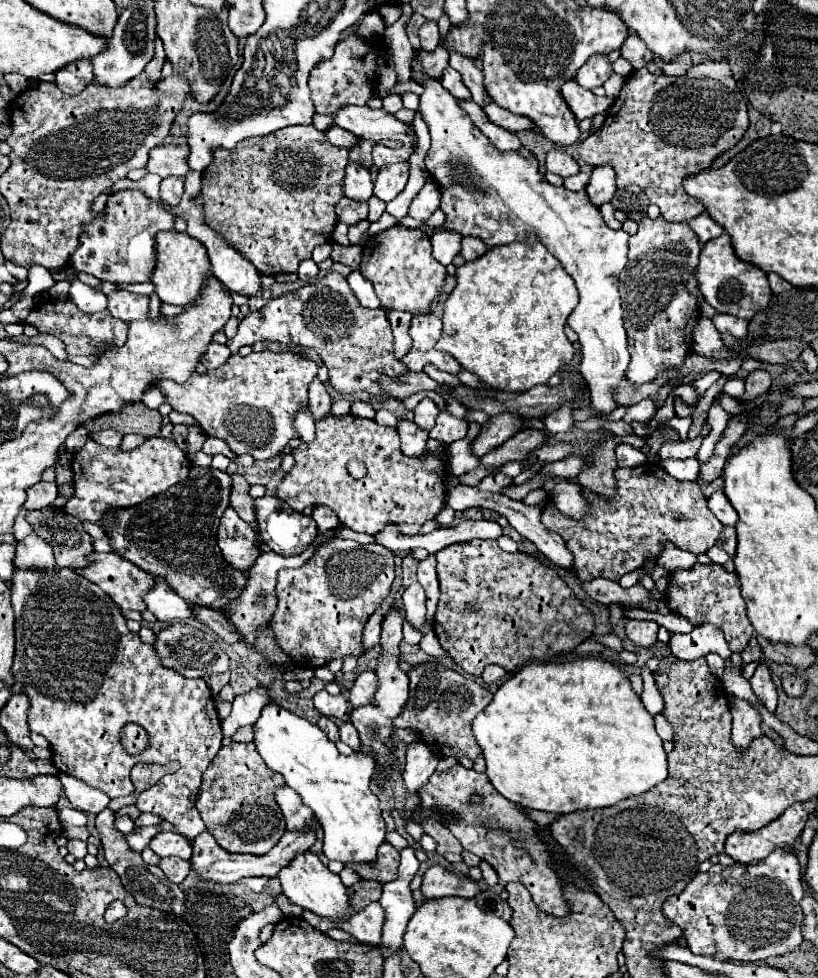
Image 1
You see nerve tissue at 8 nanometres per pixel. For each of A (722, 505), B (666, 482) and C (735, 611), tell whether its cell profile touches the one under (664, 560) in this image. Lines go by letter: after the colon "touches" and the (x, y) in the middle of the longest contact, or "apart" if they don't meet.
A: apart
B: touches (677, 546)
C: touches (683, 568)

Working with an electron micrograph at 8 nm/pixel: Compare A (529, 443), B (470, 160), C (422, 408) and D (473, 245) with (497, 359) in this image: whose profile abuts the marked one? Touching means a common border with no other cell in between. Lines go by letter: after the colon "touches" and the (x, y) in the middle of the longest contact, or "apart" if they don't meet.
A: apart
B: touches (556, 259)
C: apart
D: touches (478, 257)

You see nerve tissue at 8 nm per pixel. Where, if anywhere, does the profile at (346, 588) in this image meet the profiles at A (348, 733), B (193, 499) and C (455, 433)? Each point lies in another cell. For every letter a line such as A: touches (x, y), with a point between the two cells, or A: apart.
A: apart
B: apart
C: apart

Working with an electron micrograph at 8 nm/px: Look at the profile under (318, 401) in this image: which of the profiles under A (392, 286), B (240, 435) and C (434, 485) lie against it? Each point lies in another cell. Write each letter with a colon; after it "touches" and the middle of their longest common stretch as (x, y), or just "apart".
A: apart
B: touches (308, 389)
C: touches (322, 416)

